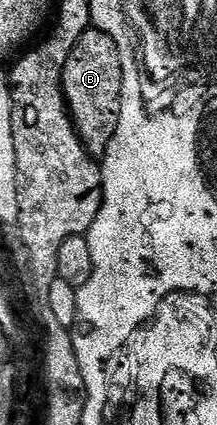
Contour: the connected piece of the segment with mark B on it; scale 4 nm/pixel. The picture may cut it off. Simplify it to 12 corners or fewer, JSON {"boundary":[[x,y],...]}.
{"boundary":[[91,28],[63,68],[81,143],[104,155],[117,137],[123,64]]}

